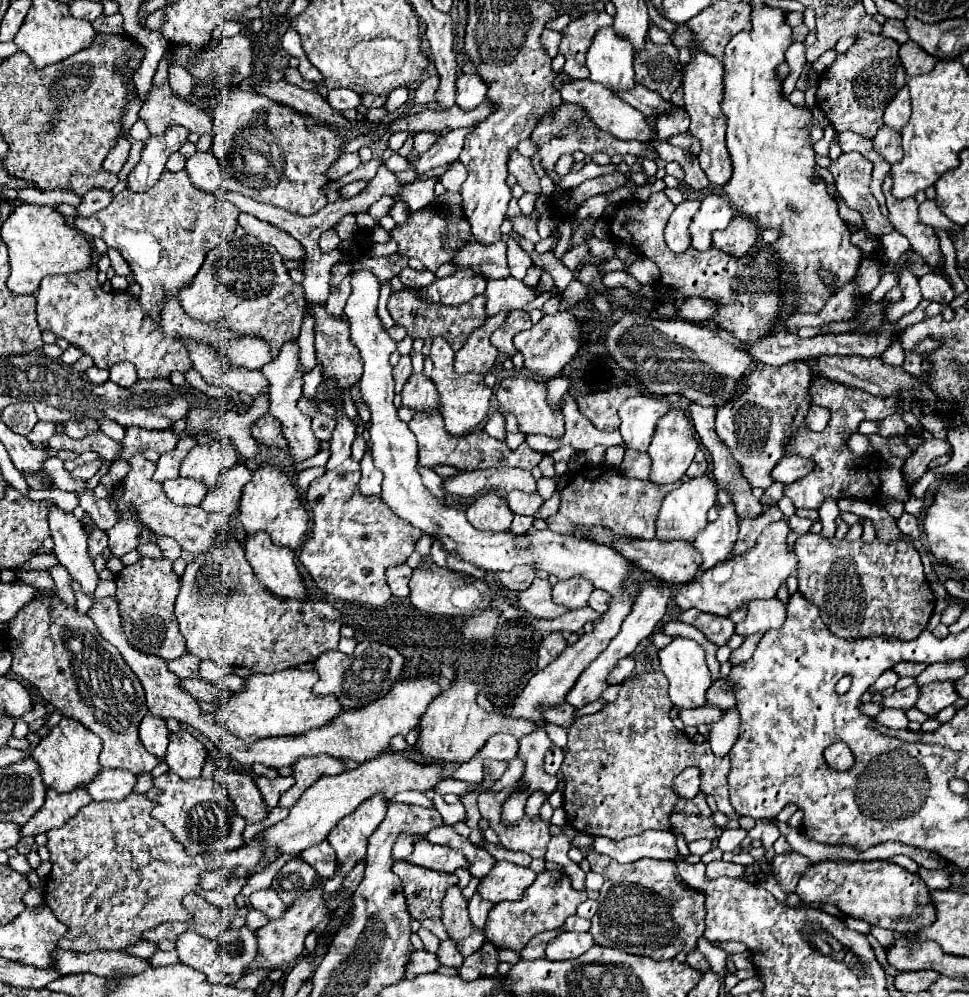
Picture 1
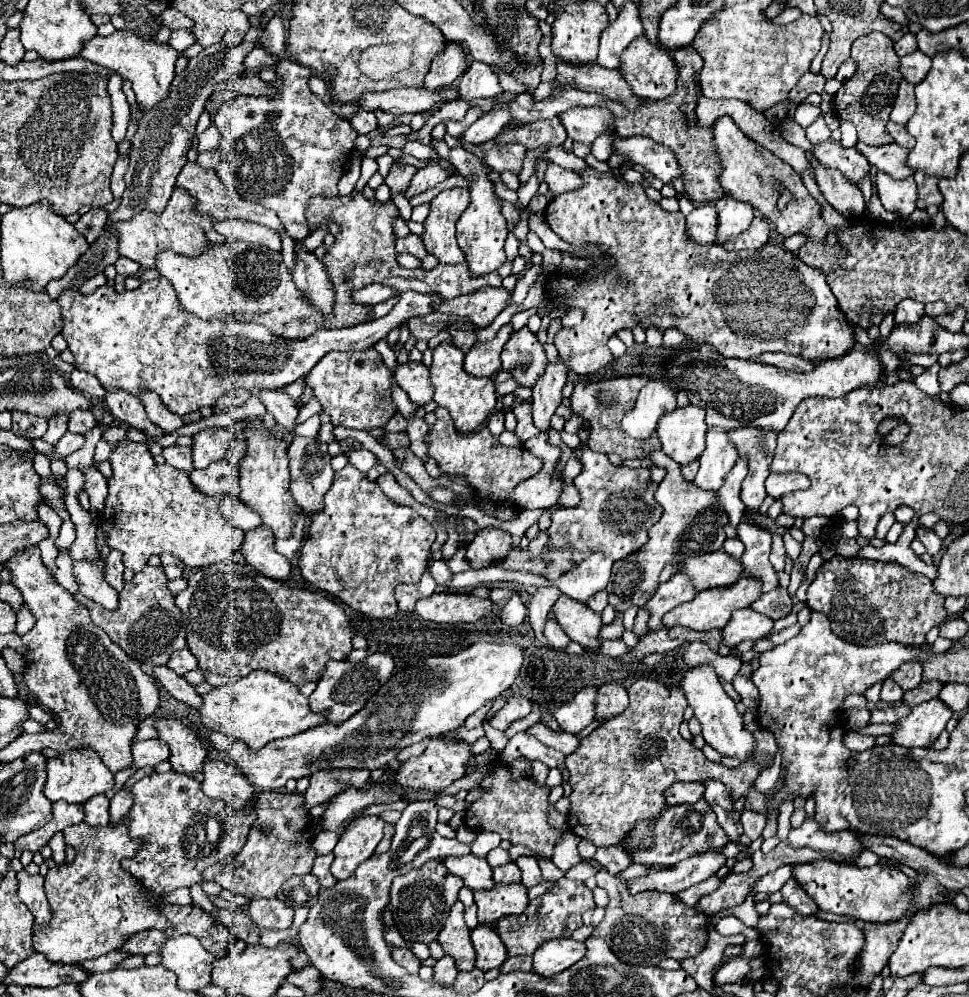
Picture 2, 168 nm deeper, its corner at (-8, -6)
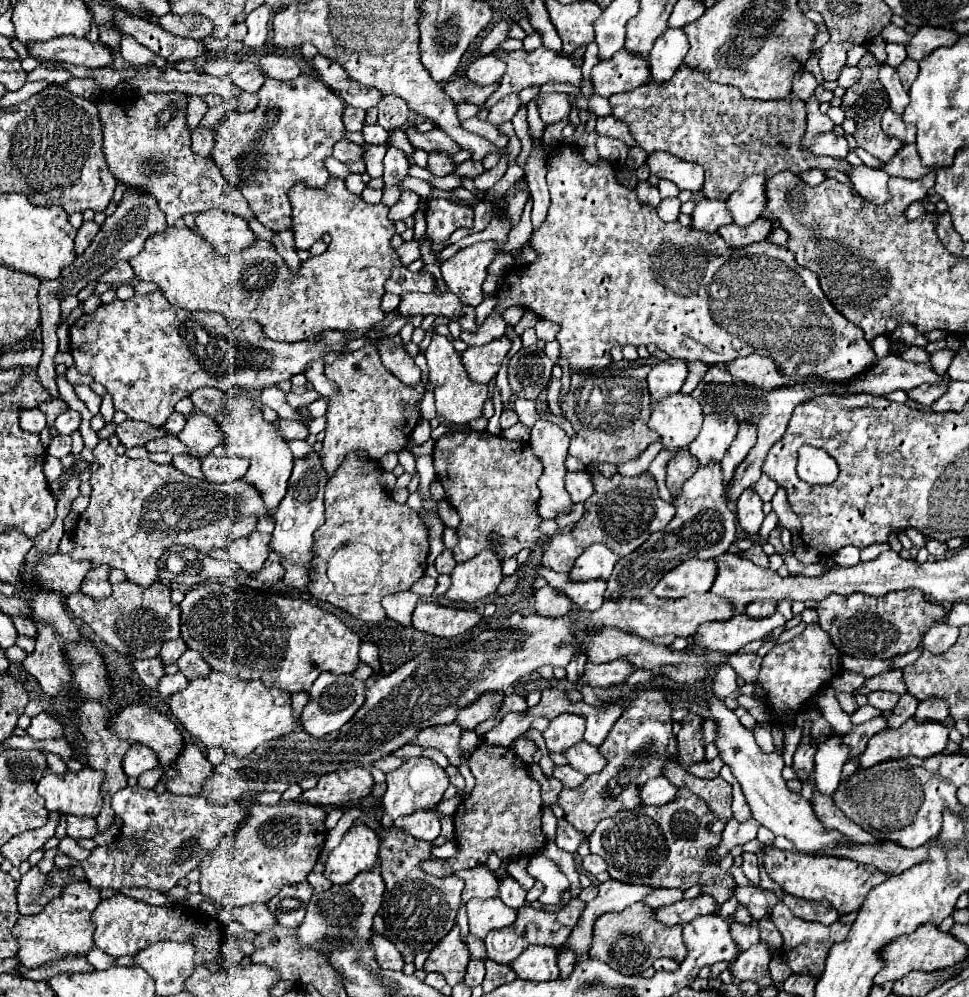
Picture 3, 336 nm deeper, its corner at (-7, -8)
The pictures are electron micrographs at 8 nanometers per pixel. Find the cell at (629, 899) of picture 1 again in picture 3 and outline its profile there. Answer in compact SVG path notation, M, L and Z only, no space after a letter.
M634 903L632 907L626 907L620 913L608 913L600 915L594 923L594 939L590 955L610 965L614 971L622 975L640 975L652 963L660 957L670 957L676 963L682 963L688 955L688 949L682 941L682 927L664 927L662 923L656 923L654 909Z

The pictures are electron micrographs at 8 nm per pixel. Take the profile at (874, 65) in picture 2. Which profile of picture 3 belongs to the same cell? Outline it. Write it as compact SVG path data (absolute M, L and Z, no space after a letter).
M866 53L860 61L858 61L858 69L862 71L862 79L858 83L854 83L850 89L846 89L846 95L842 97L842 111L846 113L846 117L852 117L858 125L856 125L856 145L862 147L864 151L868 151L870 155L882 159L882 161L890 161L902 147L902 141L888 137L882 129L880 129L880 119L884 115L884 111L888 109L888 97L884 95L884 89L880 87L880 81L876 79L876 71L880 69L880 63L874 59L872 53Z

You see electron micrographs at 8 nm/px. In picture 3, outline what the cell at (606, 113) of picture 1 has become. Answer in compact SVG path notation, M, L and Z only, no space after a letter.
M540 93L536 97L540 117L546 125L558 123L564 115L570 113L570 103L566 99L566 93Z

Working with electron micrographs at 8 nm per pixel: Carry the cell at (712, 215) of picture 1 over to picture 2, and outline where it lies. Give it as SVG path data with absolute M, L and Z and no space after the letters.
M725 195L723 199L719 199L715 203L717 207L717 245L723 245L725 241L731 241L735 237L739 237L743 231L747 231L747 227L751 225L751 219L755 215L753 207L749 207L749 203L737 201L729 195Z

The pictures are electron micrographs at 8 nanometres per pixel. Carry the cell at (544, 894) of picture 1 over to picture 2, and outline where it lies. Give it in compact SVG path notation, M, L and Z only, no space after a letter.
M559 879L547 893L531 899L529 907L521 915L501 917L495 923L495 929L501 941L505 943L509 955L533 955L549 939L571 937L571 933L583 925L581 915L593 907L595 907L593 893L583 885L583 881Z

